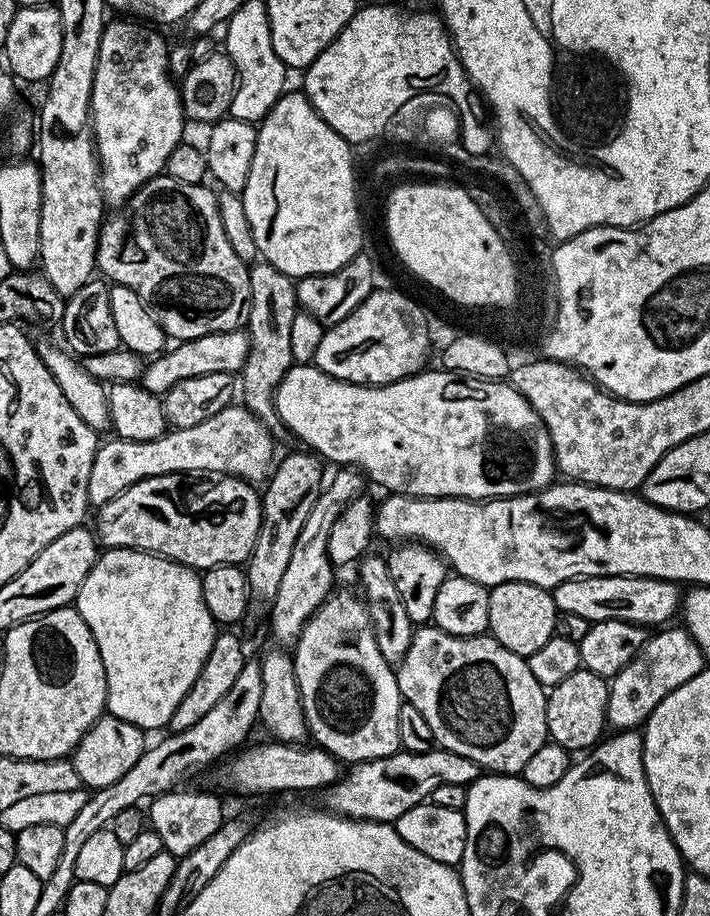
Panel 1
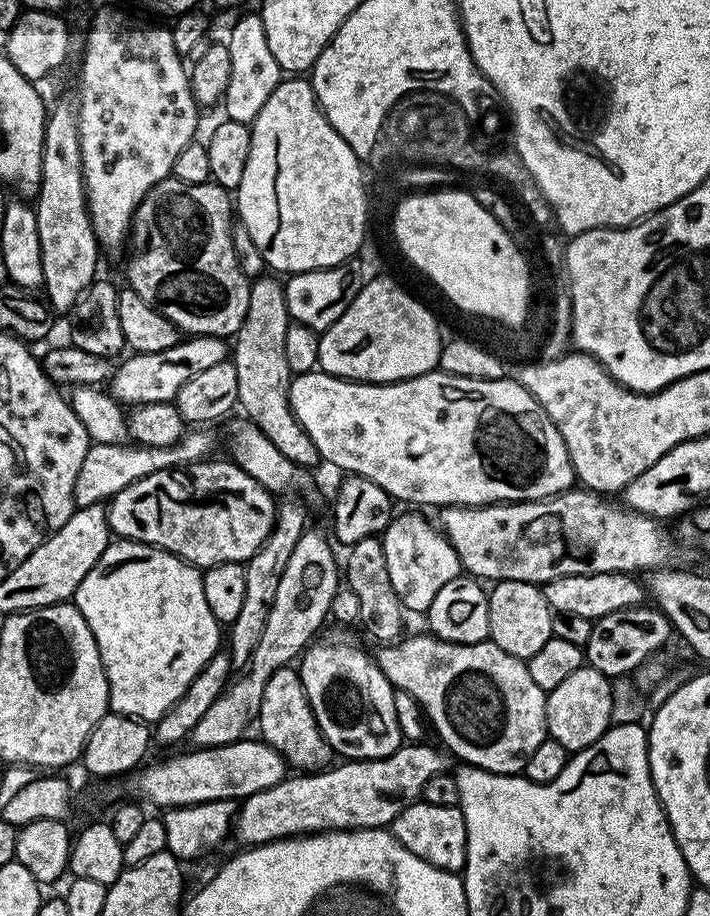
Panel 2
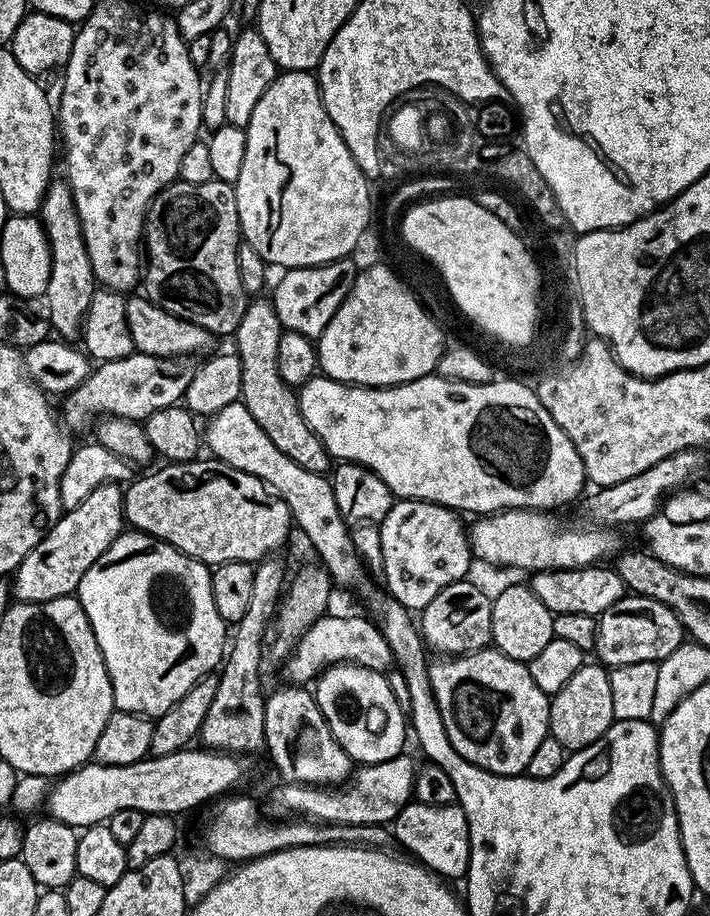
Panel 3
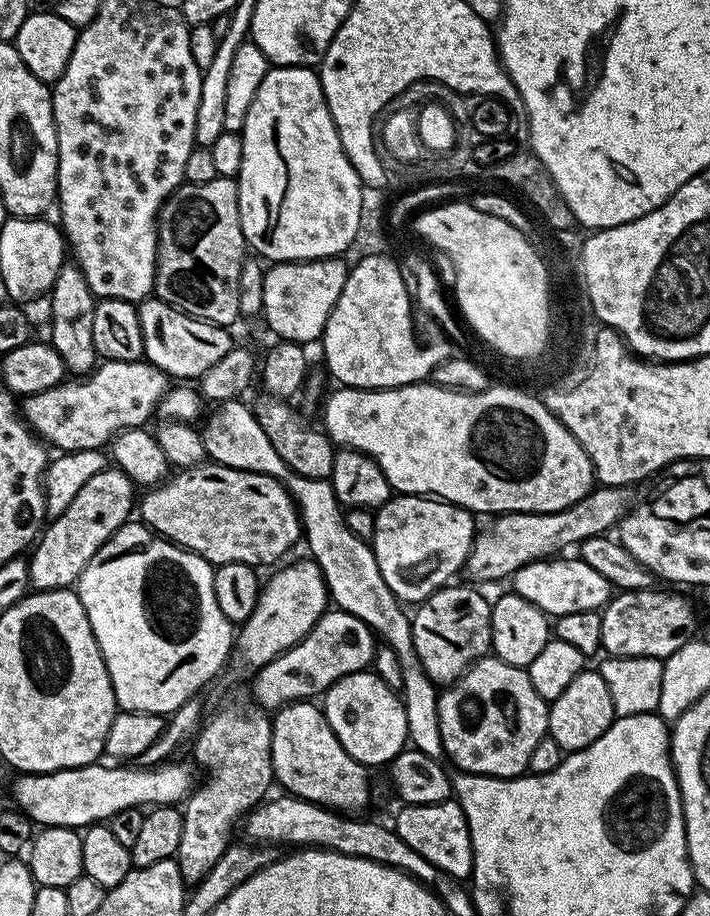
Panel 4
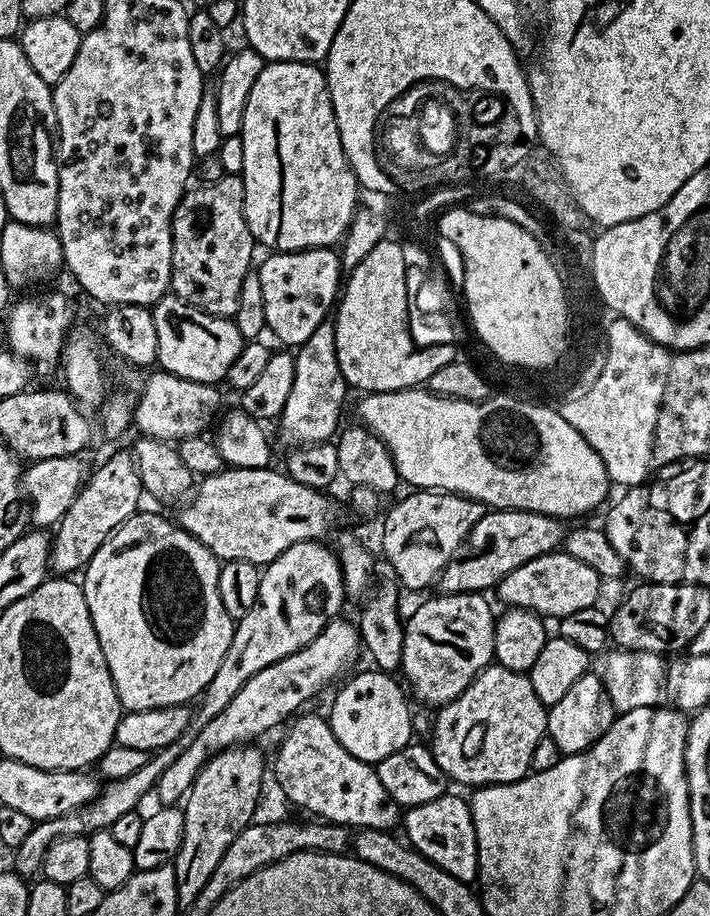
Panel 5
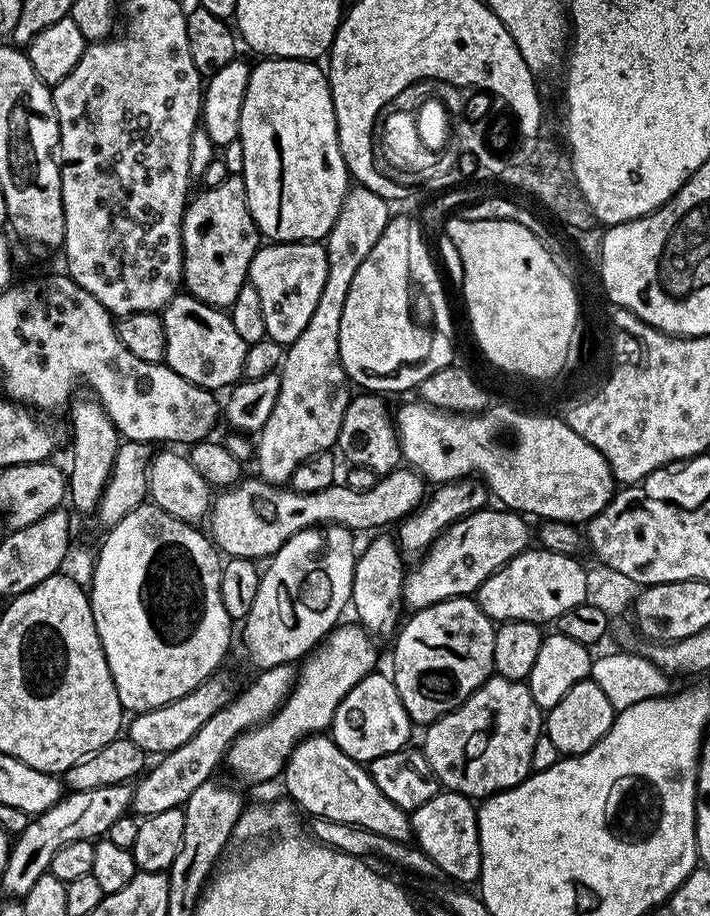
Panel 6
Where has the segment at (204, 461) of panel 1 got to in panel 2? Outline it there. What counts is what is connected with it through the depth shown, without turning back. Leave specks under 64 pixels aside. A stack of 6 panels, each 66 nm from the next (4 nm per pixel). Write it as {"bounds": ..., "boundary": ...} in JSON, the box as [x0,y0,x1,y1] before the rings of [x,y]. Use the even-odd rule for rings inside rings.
{"bounds":[74,430,212,508],"boundary":[[[192,430],[181,438],[173,448],[146,448],[123,444],[94,444],[89,443],[88,453],[82,462],[82,470],[78,470],[78,478],[74,482],[74,498],[77,508],[104,504],[111,501],[126,486],[134,486],[142,478],[154,474],[163,468],[175,468],[185,464],[195,464],[207,457],[212,448],[212,440],[207,431]]]}

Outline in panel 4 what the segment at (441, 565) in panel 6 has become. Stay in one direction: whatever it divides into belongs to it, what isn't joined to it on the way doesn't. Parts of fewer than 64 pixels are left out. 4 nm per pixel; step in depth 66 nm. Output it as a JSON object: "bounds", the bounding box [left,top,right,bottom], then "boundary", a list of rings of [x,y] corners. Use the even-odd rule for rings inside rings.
{"bounds":[466,487,634,580],"boundary":[[[593,487],[586,498],[557,512],[505,512],[489,528],[481,527],[467,559],[466,572],[480,580],[510,578],[522,566],[535,560],[555,557],[563,548],[579,546],[586,538],[611,533],[634,503],[633,489]]]}

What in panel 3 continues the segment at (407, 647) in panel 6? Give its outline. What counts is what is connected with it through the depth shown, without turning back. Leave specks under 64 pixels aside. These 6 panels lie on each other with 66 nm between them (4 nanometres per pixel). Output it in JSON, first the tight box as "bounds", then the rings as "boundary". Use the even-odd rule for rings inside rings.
{"bounds":[418,578,492,654],"boundary":[[[465,578],[453,582],[441,590],[439,594],[423,608],[418,616],[420,635],[424,637],[424,643],[436,654],[463,654],[477,652],[479,648],[486,648],[492,644],[492,627],[490,626],[490,614],[492,613],[492,596],[484,593],[476,584],[471,584],[471,579]]]}

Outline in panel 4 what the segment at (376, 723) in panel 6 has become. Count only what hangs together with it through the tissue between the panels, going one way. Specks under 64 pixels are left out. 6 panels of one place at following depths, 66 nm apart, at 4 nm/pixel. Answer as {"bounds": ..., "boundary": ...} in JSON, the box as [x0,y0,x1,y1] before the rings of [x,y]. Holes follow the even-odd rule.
{"bounds":[322,671,408,766],"boundary":[[[374,671],[355,672],[331,684],[322,697],[322,707],[324,716],[330,722],[338,742],[342,742],[344,749],[360,764],[365,766],[387,765],[398,753],[405,751],[408,727],[401,697],[386,682],[380,680]]]}

